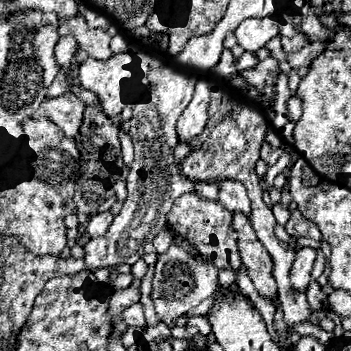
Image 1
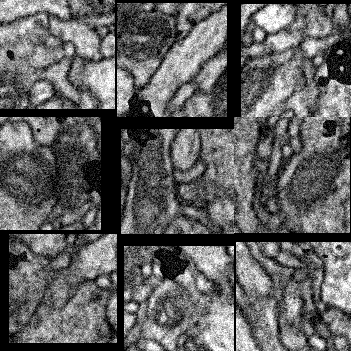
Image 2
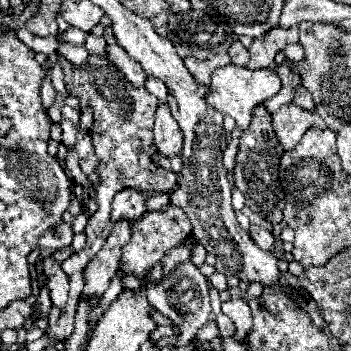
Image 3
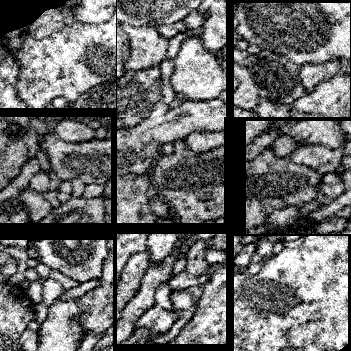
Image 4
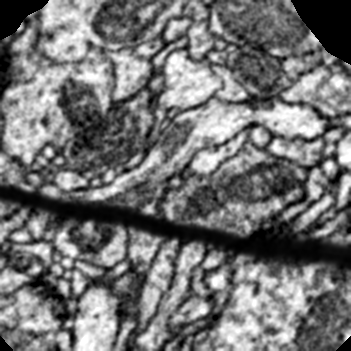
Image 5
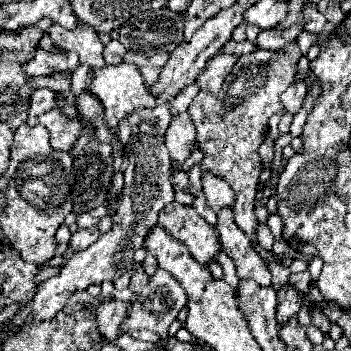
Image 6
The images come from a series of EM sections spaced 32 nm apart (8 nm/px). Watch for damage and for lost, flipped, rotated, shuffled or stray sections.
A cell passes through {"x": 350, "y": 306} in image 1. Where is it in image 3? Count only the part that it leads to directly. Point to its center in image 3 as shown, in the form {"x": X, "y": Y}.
{"x": 15, "y": 315}

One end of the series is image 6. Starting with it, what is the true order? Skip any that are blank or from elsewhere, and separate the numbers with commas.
6, 2, 3, 1, 5, 4

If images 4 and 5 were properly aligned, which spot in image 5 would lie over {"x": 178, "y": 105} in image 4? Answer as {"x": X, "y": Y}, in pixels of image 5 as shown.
{"x": 171, "y": 121}

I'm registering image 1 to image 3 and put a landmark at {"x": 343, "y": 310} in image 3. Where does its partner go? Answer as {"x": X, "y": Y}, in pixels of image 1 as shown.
{"x": 13, "y": 302}

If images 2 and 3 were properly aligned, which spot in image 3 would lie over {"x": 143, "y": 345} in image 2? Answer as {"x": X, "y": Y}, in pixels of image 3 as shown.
{"x": 214, "y": 333}

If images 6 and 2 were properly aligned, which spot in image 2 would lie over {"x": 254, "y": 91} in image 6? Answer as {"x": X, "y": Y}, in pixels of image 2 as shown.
{"x": 261, "y": 94}

